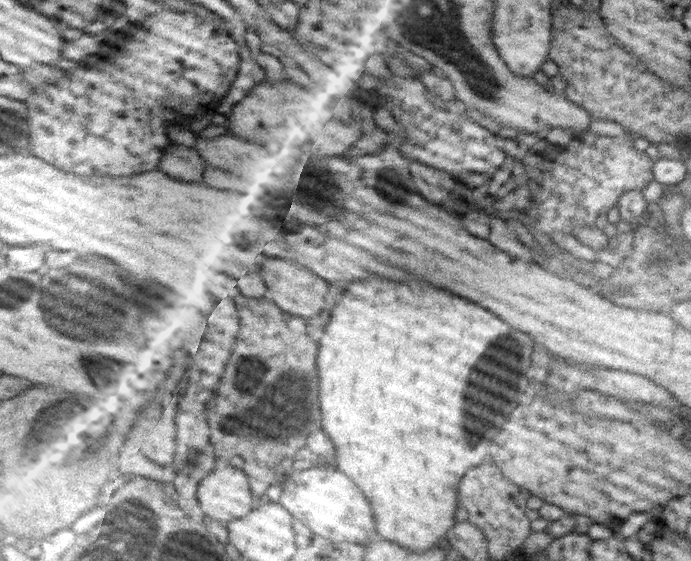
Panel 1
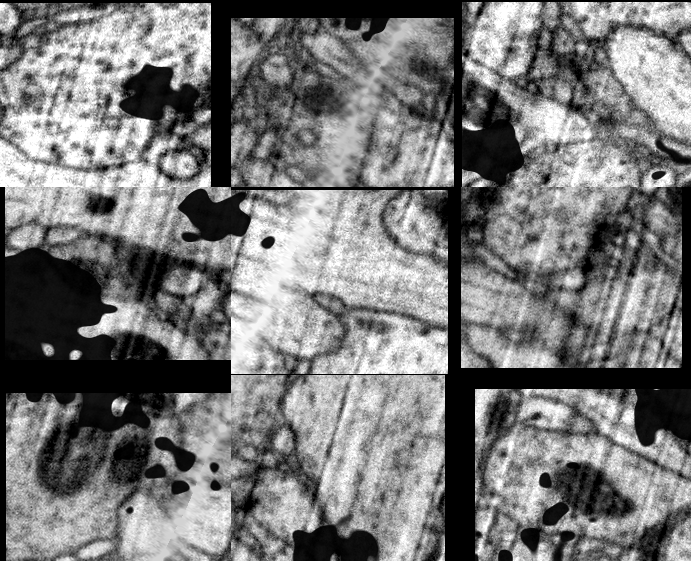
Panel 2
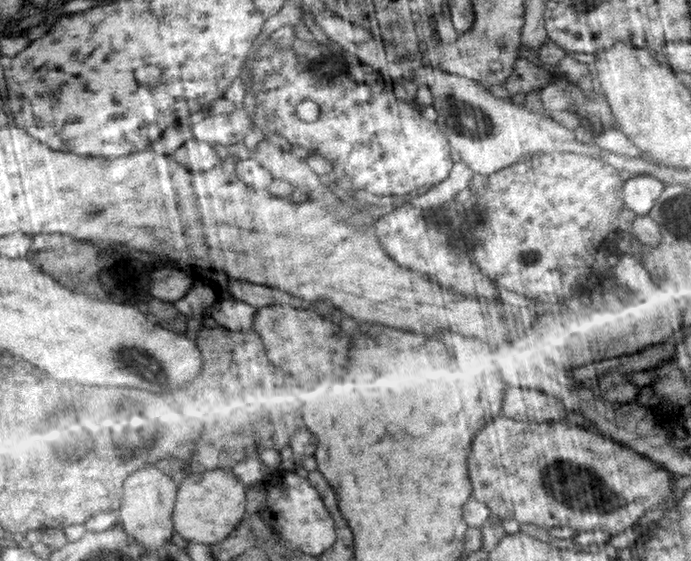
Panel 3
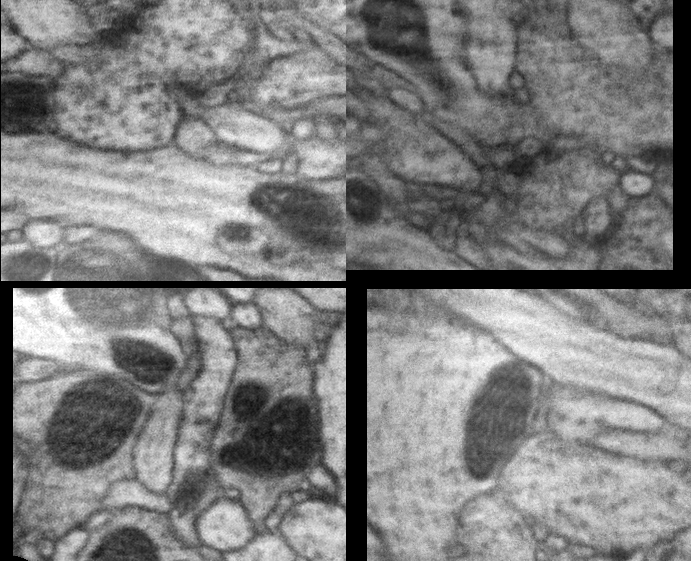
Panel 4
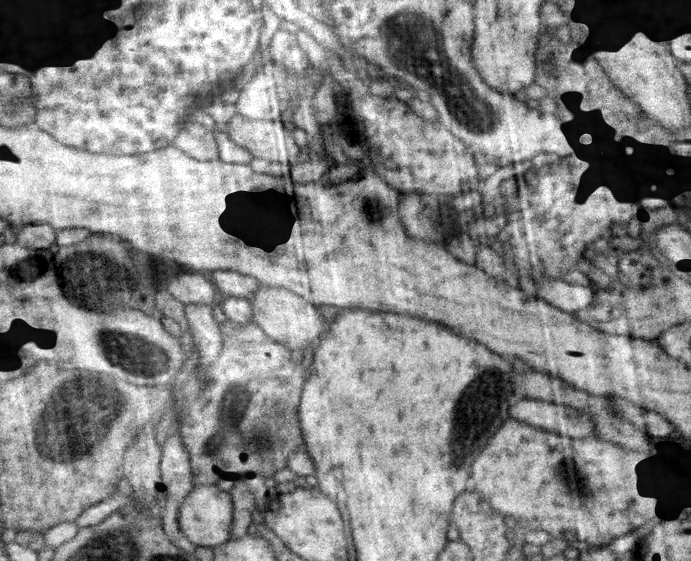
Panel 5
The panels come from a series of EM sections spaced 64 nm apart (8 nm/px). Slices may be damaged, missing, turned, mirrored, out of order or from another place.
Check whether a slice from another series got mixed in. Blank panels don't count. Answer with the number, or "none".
none

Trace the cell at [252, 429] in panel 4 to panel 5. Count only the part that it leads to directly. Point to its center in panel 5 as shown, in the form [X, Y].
[247, 422]

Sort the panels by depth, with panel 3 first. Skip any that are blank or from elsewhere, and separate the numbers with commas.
3, 2, 5, 1, 4

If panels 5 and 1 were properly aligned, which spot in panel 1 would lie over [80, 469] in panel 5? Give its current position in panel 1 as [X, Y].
[77, 475]

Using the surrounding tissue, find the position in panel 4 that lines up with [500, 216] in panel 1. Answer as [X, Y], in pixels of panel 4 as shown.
[467, 229]

